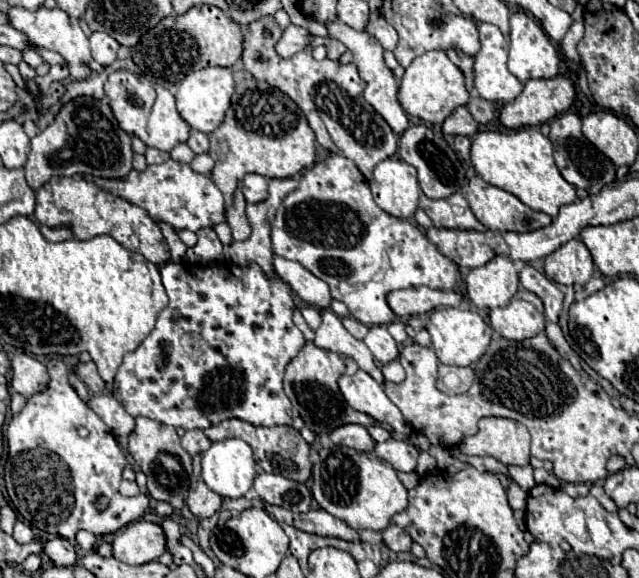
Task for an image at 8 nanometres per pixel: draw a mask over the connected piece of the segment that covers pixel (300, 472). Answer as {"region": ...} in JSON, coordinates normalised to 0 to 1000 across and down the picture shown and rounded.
{"region":[[[357,725],[351,732],[341,732],[338,739],[329,739],[319,746],[326,753],[329,763],[344,763],[344,760],[360,760],[360,756],[372,756],[382,760],[401,791],[401,801],[416,815],[416,818],[432,818],[441,822],[448,829],[466,832],[466,836],[479,836],[488,815],[488,801],[482,794],[482,766],[473,760],[473,753],[457,742],[457,739],[397,739],[391,732],[382,732],[376,725]]]}

